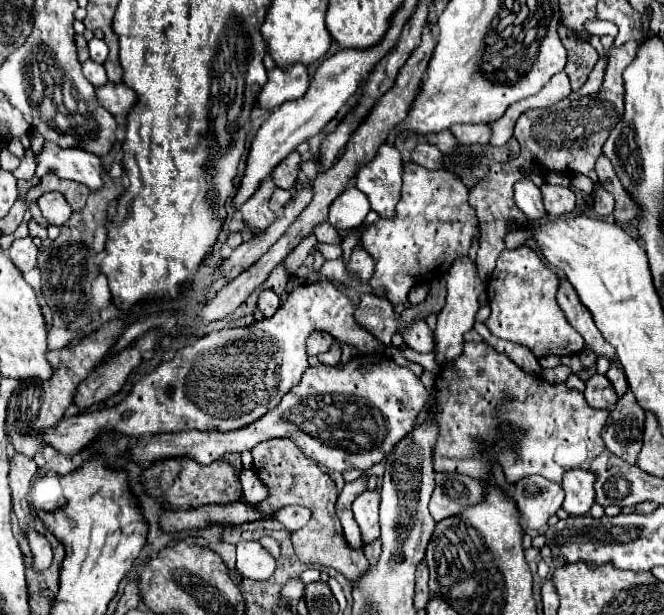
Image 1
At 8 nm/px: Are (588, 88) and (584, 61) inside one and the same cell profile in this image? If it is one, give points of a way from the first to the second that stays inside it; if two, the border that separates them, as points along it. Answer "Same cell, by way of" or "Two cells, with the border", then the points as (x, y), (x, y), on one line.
Two cells, with the border (572, 91), (579, 90), (579, 88), (583, 86), (583, 84), (587, 81), (589, 74), (591, 74), (593, 68), (596, 66), (596, 63), (600, 58)

